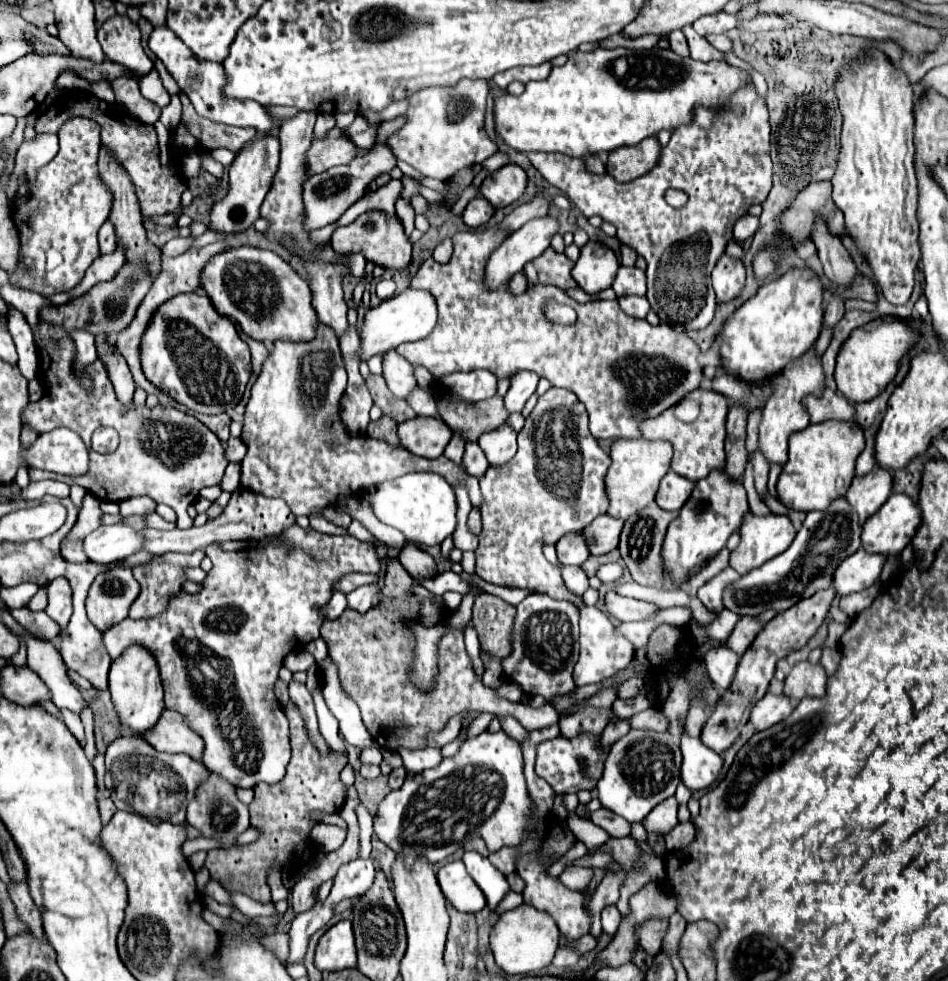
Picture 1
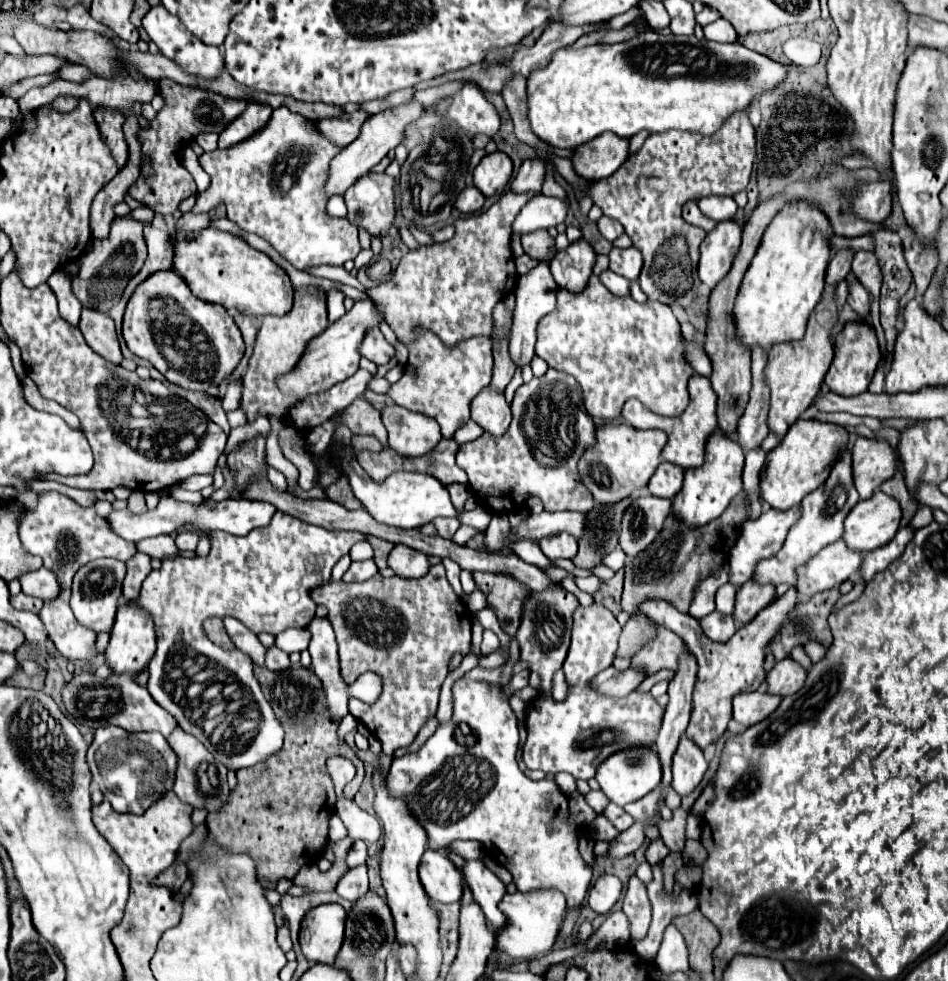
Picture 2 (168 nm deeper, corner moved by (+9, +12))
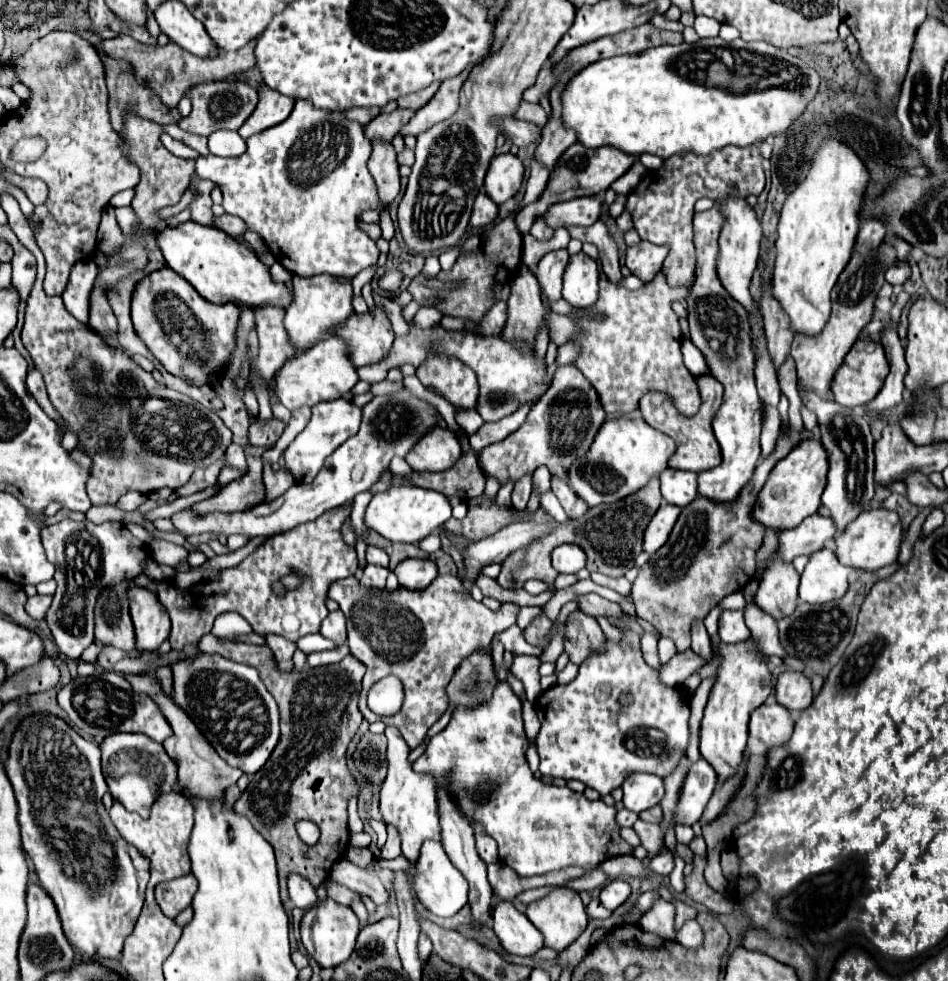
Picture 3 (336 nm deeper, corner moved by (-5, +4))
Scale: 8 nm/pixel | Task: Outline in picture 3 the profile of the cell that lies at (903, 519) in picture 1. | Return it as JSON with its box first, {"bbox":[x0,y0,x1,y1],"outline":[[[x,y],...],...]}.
{"bbox":[834,509,902,571],"outline":[[[872,509],[860,513],[838,537],[834,537],[834,541],[834,553],[842,565],[862,571],[876,571],[898,559],[898,549],[902,543],[902,525],[896,513],[886,509]]]}

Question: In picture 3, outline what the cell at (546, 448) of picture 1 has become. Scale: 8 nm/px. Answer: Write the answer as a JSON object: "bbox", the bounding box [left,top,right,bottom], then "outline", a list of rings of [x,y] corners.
{"bbox":[480,365,606,519],"outline":[[[576,365],[558,367],[550,389],[532,405],[526,421],[504,441],[484,447],[484,451],[480,453],[482,471],[496,475],[504,483],[506,479],[516,481],[520,475],[530,473],[540,465],[546,465],[552,475],[560,477],[558,481],[552,481],[554,495],[558,497],[566,515],[570,519],[578,519],[580,515],[584,515],[584,511],[588,511],[588,505],[578,495],[572,495],[572,489],[564,483],[564,475],[572,461],[580,459],[588,451],[604,419],[606,413],[600,405],[598,393],[582,375],[582,371],[576,369]]]}

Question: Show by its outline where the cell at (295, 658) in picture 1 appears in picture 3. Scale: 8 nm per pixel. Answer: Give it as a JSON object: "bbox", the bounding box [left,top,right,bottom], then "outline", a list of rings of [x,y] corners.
{"bbox":[298,633,336,655],"outline":[[[314,633],[314,635],[306,635],[304,639],[300,639],[298,643],[298,649],[302,649],[306,655],[308,653],[314,653],[314,651],[326,651],[326,649],[336,649],[336,643],[322,637],[320,633]]]}

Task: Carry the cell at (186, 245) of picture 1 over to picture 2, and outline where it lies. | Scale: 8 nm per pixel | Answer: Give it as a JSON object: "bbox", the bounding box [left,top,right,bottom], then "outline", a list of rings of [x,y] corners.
{"bbox":[176,213,210,231],"outline":[[[184,213],[178,223],[176,223],[176,229],[178,231],[200,231],[200,229],[206,229],[210,227],[210,217],[208,213],[200,213],[200,215],[194,215],[194,213]]]}

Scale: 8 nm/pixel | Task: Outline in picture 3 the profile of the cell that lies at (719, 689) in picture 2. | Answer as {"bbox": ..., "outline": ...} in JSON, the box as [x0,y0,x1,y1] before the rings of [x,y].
{"bbox":[700,641,772,783],"outline":[[[744,641],[738,645],[720,645],[722,665],[718,669],[716,683],[710,691],[704,719],[700,727],[700,755],[712,765],[718,775],[718,783],[734,777],[746,749],[748,739],[748,719],[750,713],[760,707],[772,693],[772,675],[766,667],[764,655],[756,651],[754,643]]]}

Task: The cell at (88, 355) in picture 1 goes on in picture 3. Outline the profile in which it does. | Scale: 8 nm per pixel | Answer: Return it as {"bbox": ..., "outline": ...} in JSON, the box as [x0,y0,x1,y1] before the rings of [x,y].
{"bbox":[62,259,96,323],"outline":[[[90,259],[78,261],[70,271],[68,285],[62,293],[64,307],[82,323],[88,321],[88,291],[92,291],[96,273],[96,265]]]}

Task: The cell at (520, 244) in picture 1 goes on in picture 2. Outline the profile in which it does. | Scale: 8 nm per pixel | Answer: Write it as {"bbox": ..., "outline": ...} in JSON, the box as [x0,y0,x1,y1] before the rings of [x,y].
{"bbox":[512,195,568,235],"outline":[[[534,195],[526,207],[518,213],[518,217],[512,223],[512,233],[516,235],[526,235],[538,229],[550,229],[556,227],[558,223],[564,221],[568,211],[568,203],[556,197],[546,197],[546,195]]]}

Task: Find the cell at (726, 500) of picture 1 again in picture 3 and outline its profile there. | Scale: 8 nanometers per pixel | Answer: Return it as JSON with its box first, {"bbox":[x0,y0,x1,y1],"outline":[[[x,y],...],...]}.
{"bbox":[686,205,762,503],"outline":[[[718,205],[694,213],[694,247],[696,247],[696,275],[692,289],[686,297],[690,341],[702,351],[710,373],[722,383],[724,399],[714,415],[712,429],[722,451],[722,463],[698,475],[698,491],[708,499],[730,503],[736,499],[740,489],[750,481],[754,467],[760,459],[760,425],[762,425],[762,403],[754,385],[754,351],[750,347],[750,323],[748,311],[736,303],[716,273],[718,259],[718,233],[724,223]]]}

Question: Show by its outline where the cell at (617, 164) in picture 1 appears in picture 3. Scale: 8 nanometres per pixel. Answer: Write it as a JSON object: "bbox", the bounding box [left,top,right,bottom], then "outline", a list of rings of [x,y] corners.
{"bbox":[516,143,634,233],"outline":[[[574,143],[556,161],[556,167],[550,173],[550,181],[548,181],[544,193],[540,195],[540,199],[518,211],[518,215],[516,215],[518,231],[528,233],[536,215],[544,215],[548,211],[548,207],[554,205],[554,203],[570,201],[570,199],[576,199],[576,197],[598,195],[598,193],[606,191],[618,177],[622,177],[630,169],[632,163],[634,163],[632,155],[624,155],[622,151],[612,151],[612,147],[602,147],[600,151],[592,151],[592,149],[584,147],[582,143]]]}

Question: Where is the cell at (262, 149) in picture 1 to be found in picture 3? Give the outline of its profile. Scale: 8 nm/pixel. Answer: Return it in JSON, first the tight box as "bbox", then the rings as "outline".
{"bbox":[238,83,294,139],"outline":[[[260,83],[260,101],[258,107],[254,109],[254,113],[246,119],[246,123],[238,129],[240,137],[248,139],[254,133],[260,133],[268,127],[274,127],[278,123],[282,123],[294,107],[294,99],[280,95],[278,91],[272,91],[266,83]]]}

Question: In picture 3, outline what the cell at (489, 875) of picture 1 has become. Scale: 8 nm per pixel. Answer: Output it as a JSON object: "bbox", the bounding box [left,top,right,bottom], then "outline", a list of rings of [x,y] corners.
{"bbox":[492,899,544,957],"outline":[[[496,899],[492,929],[500,939],[500,945],[512,955],[532,957],[544,947],[542,933],[528,921],[522,911],[516,911],[510,901]]]}

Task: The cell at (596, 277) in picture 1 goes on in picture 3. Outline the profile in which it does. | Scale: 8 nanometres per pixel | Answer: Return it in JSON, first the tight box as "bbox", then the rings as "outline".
{"bbox":[562,253,598,307],"outline":[[[584,253],[572,255],[564,271],[562,297],[572,307],[592,307],[598,299],[598,265]]]}

